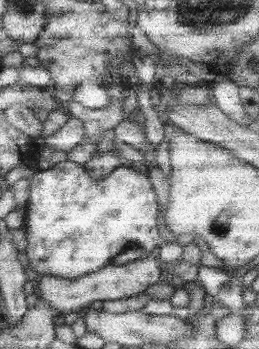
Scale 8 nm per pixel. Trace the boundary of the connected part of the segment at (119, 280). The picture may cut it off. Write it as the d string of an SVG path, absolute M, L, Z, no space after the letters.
M153 254L120 266L109 264L93 274L76 279L43 275L36 282L37 290L35 292L39 298L45 299L54 307L57 307L58 311L73 312L79 310L79 308L85 308L87 304L93 304L97 300L105 303L139 296L147 292L151 286L161 283L167 270L166 265L160 261L156 254Z

